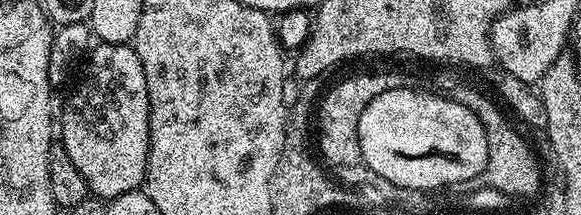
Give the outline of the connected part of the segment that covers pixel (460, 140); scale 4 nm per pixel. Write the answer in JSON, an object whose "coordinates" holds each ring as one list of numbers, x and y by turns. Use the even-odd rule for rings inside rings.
{"coordinates":[[400,88,388,89,388,93,373,99,360,113,362,163,394,185,429,193,481,176,488,161,484,125,472,109,438,94]]}

